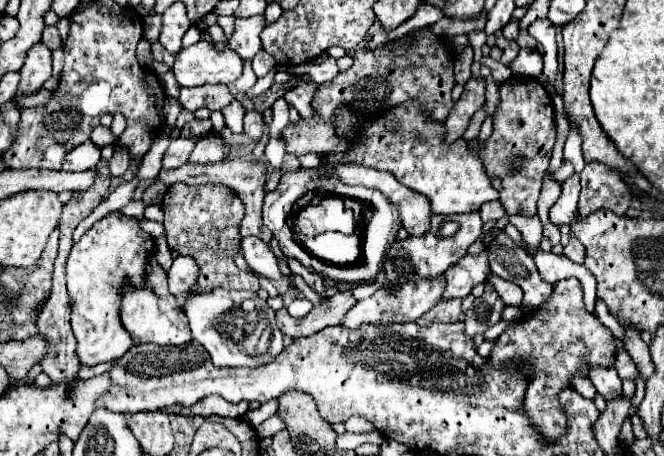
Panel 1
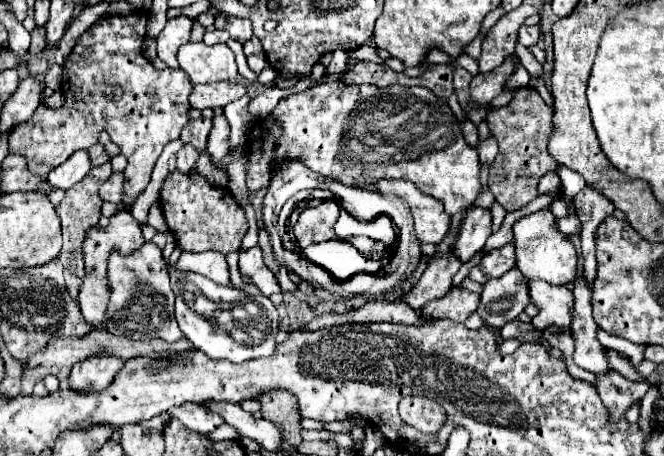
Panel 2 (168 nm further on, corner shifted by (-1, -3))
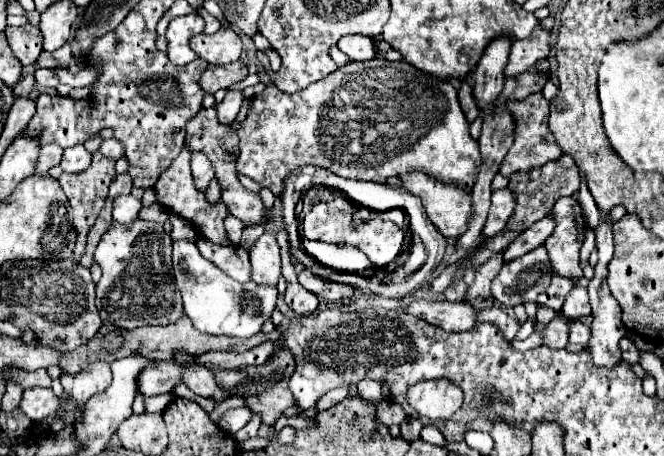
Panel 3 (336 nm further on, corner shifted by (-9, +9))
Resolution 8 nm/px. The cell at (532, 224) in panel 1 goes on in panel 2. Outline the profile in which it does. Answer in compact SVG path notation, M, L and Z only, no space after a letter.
M542 208L542 210L518 220L514 224L514 244L518 248L516 266L526 278L544 280L552 285L563 285L570 280L570 274L574 274L572 260L577 260L575 247L568 240L568 236L558 230L556 216L550 212L550 208Z

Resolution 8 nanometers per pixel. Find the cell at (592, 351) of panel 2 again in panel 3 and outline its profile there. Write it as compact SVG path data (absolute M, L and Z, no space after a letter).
M574 322L570 326L570 342L574 344L580 344L580 346L586 346L590 342L590 328L586 324L580 324L580 322Z

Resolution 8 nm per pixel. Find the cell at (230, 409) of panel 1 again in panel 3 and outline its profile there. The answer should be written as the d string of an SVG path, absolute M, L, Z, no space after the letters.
M234 408L234 410L228 410L222 414L218 426L228 434L236 434L240 428L246 426L250 416L252 416L252 412L248 408Z

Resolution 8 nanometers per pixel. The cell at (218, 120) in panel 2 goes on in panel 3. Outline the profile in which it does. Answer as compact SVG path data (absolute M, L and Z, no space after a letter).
M226 92L226 98L216 106L218 110L218 122L220 124L232 124L240 112L244 96L240 92Z

